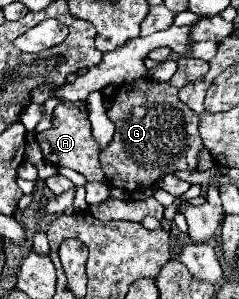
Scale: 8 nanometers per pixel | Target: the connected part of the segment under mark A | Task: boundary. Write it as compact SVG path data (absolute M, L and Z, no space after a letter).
M63 102L55 108L55 118L53 118L53 126L41 134L37 134L37 142L41 146L43 158L53 164L53 166L65 166L65 168L73 168L75 172L83 174L89 182L95 180L105 180L105 174L101 170L99 164L99 152L97 152L97 144L93 144L93 136L91 136L91 124L87 118L87 106L85 102L81 104L73 104L73 102Z

